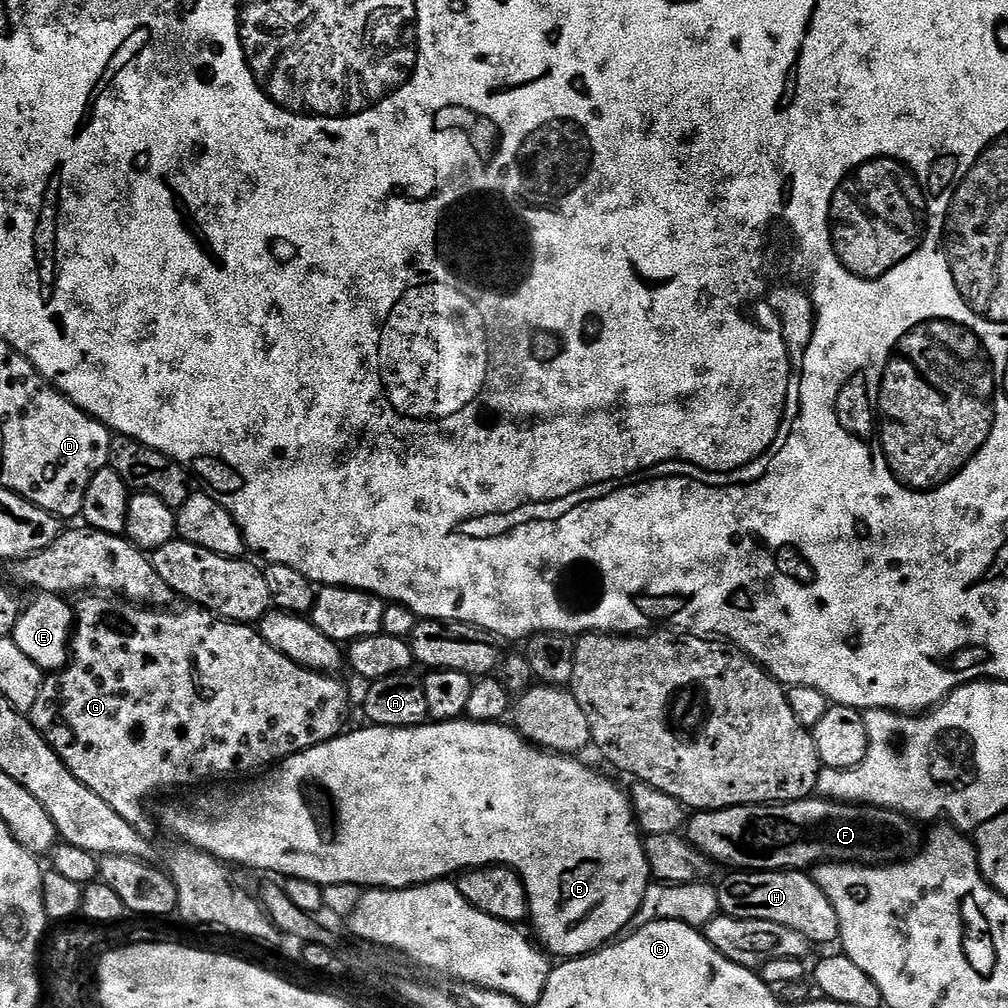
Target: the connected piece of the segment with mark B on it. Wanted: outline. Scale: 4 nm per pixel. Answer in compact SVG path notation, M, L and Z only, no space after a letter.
M461 718L419 724L413 728L363 727L357 732L345 731L325 744L288 756L267 773L269 776L265 780L248 784L237 792L208 792L189 804L168 804L164 808L164 824L180 842L208 852L217 861L227 862L232 866L245 864L248 868L277 872L280 875L277 877L280 878L302 878L321 886L355 884L365 889L412 888L415 884L429 884L431 880L437 879L440 852L488 852L489 865L513 868L522 878L528 895L530 924L536 927L535 939L556 958L586 956L615 941L628 928L630 918L634 918L646 894L650 873L642 833L634 819L632 801L625 789L623 792L614 781L587 768L575 755L545 752L543 748L537 748L535 744L525 740L515 727L504 722L491 724Z

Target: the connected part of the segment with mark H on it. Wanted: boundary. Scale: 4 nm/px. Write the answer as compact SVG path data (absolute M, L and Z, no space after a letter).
M736 870L718 884L720 893L720 912L734 918L778 922L778 926L790 926L798 930L813 945L833 944L840 939L838 914L830 906L830 898L822 894L811 875L800 870L783 872L754 872Z

